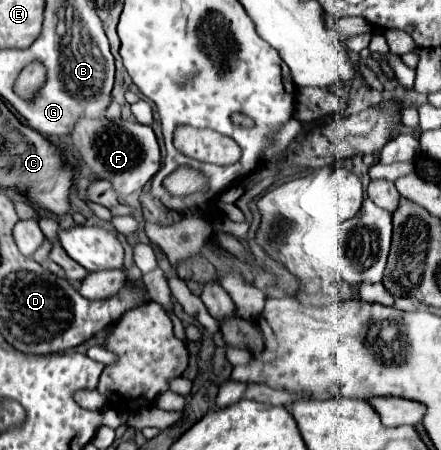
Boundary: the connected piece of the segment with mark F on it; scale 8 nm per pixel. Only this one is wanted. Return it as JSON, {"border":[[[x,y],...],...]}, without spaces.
{"border":[[[79,118],[75,122],[73,132],[69,134],[75,150],[81,160],[89,166],[95,178],[109,180],[119,198],[127,198],[133,192],[143,190],[143,186],[153,178],[153,174],[161,166],[161,148],[151,130],[151,126],[143,126],[131,120],[109,120],[101,118]]]}

